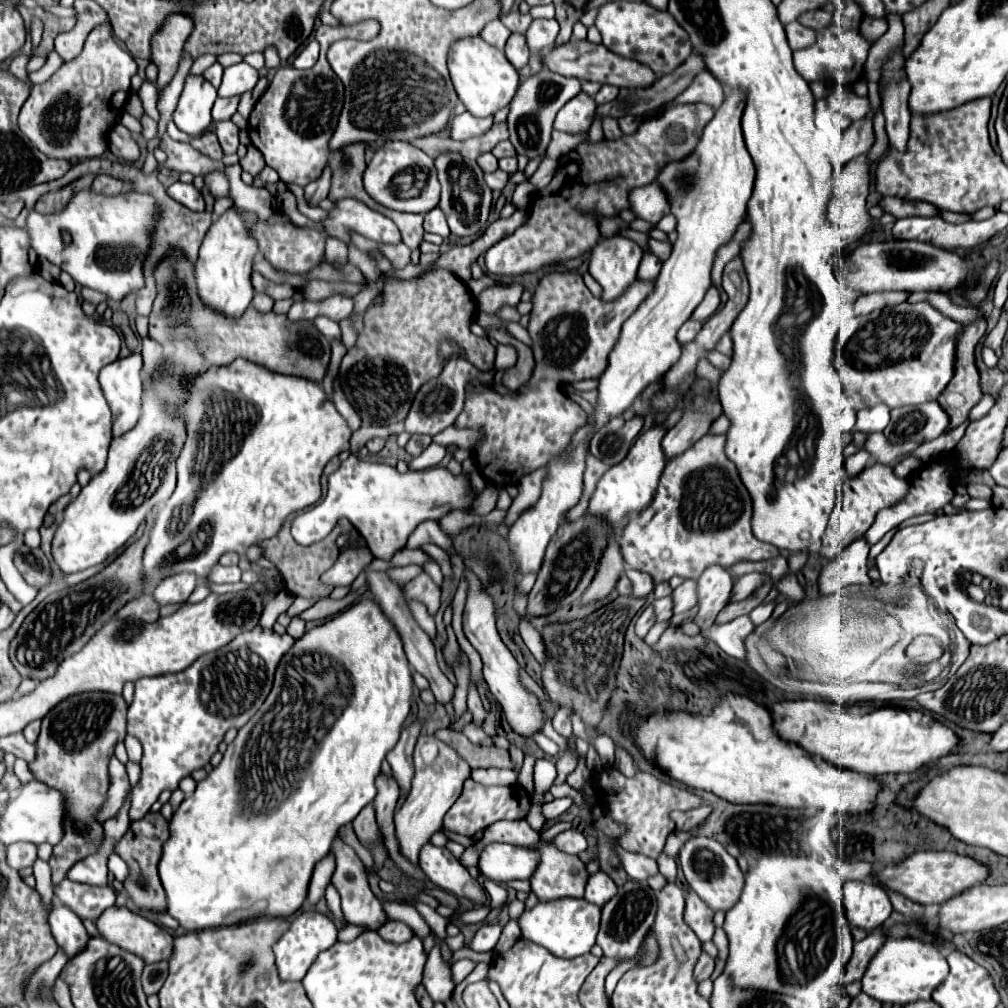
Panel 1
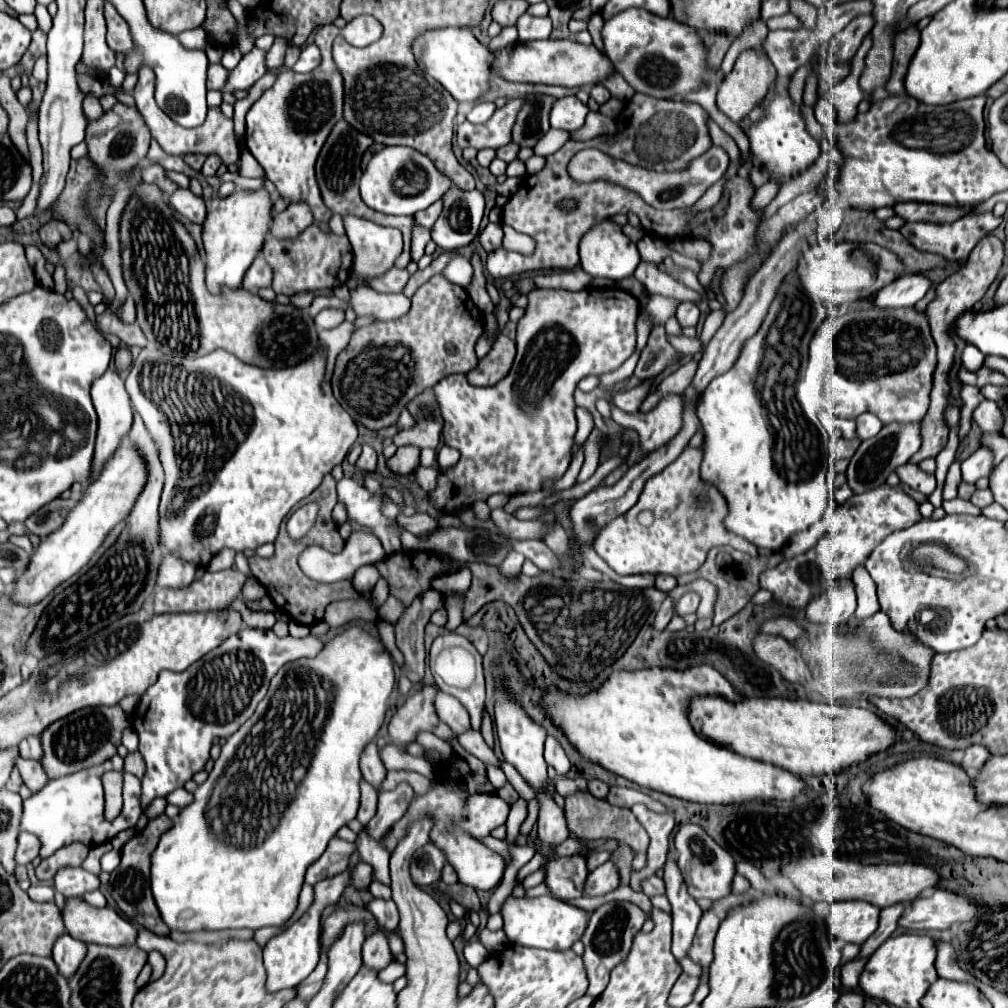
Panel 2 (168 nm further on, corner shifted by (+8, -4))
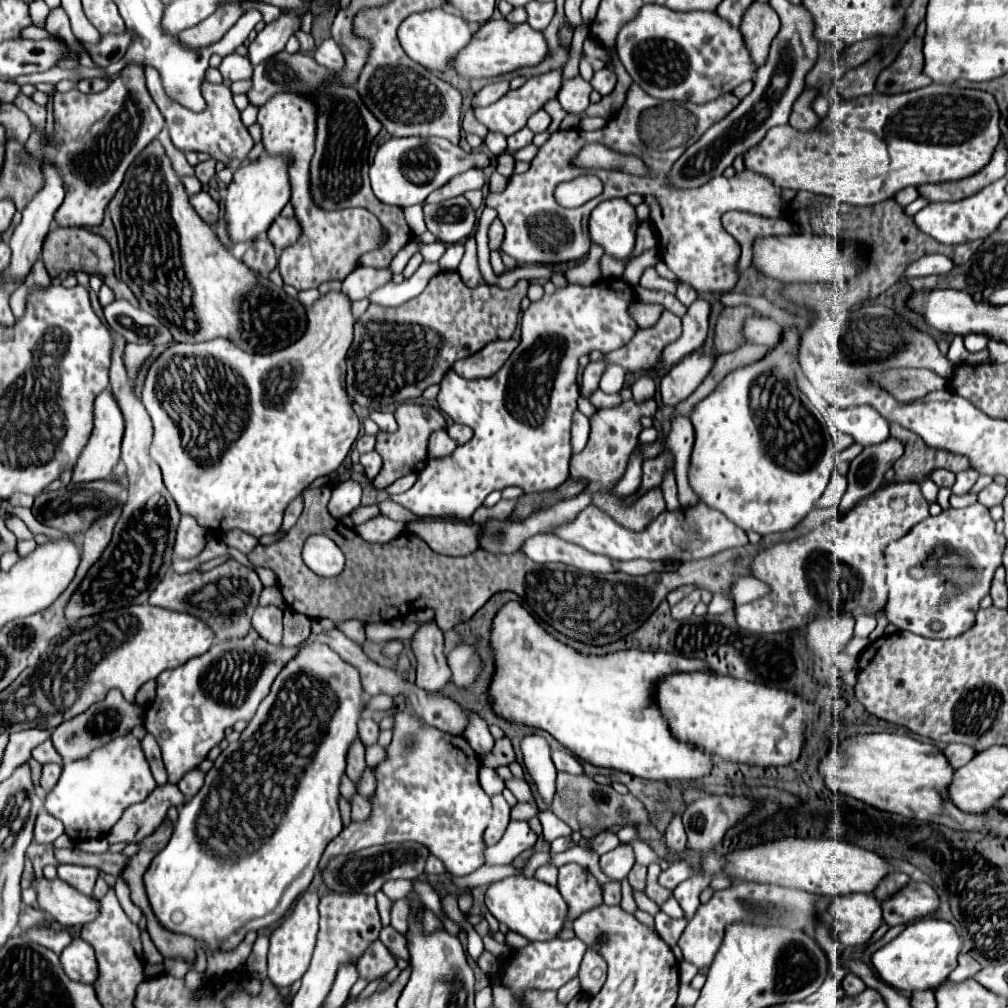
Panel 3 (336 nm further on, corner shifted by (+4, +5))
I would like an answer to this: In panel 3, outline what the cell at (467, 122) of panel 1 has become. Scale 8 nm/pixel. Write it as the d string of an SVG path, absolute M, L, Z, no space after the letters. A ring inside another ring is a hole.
M508 81L490 83L490 85L486 85L482 91L478 91L478 93L474 95L472 107L486 107L486 105L492 105L492 103L498 101L506 91L508 91Z

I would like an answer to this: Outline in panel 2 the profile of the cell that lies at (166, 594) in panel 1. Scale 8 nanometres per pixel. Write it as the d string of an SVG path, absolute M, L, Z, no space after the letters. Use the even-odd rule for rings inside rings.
M170 552L168 556L164 556L160 564L158 586L172 586L172 588L188 586L194 580L194 572L196 572L196 566L182 560L180 554Z

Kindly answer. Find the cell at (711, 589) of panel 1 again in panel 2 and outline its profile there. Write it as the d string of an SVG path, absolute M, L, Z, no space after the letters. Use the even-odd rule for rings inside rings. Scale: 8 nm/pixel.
M686 592L686 594L678 600L678 604L676 604L676 614L678 614L678 616L694 614L696 608L698 608L698 604L700 604L700 596L698 596L696 592Z

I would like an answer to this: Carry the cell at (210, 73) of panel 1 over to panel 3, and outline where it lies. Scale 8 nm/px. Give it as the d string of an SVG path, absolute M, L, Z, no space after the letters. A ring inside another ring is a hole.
M230 53L222 59L218 71L222 73L224 79L230 81L240 81L240 79L250 79L252 77L252 65L248 57L240 57L236 53Z

